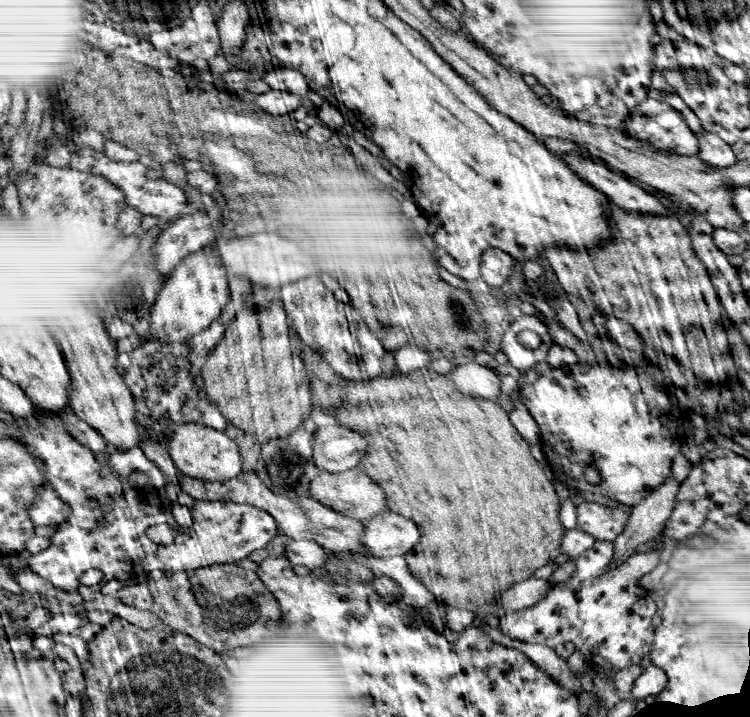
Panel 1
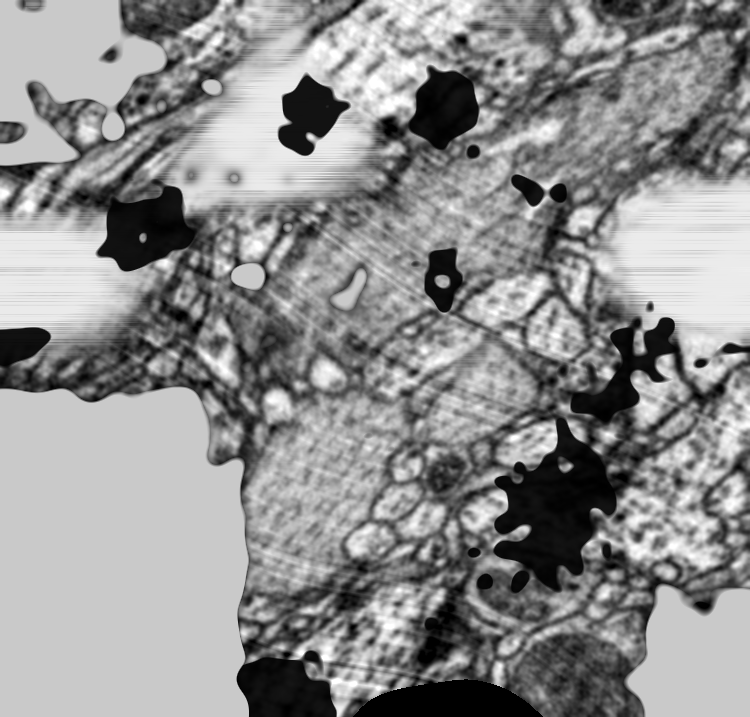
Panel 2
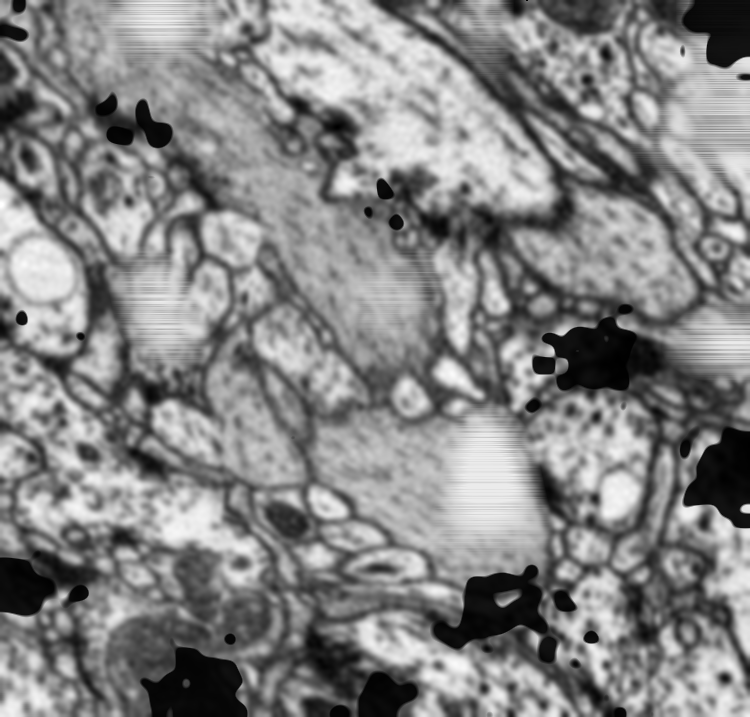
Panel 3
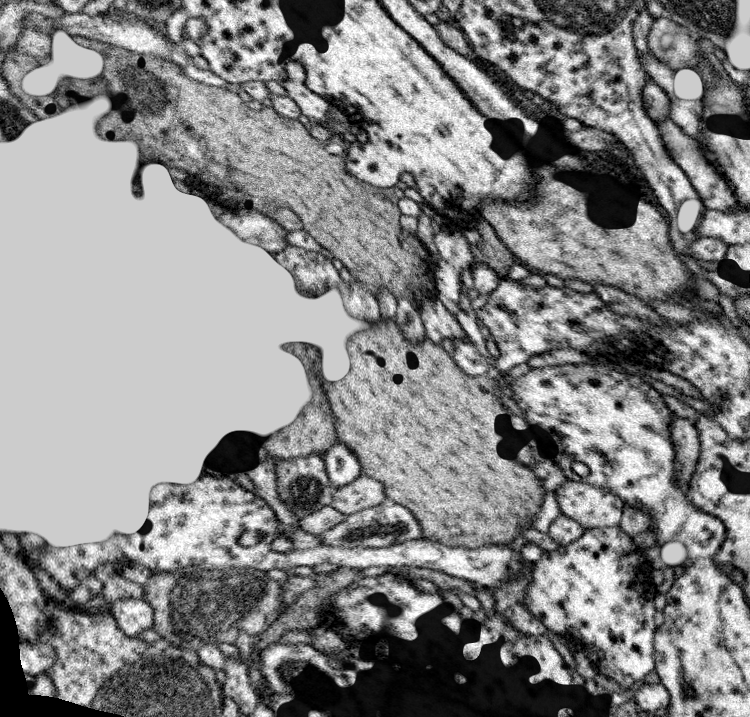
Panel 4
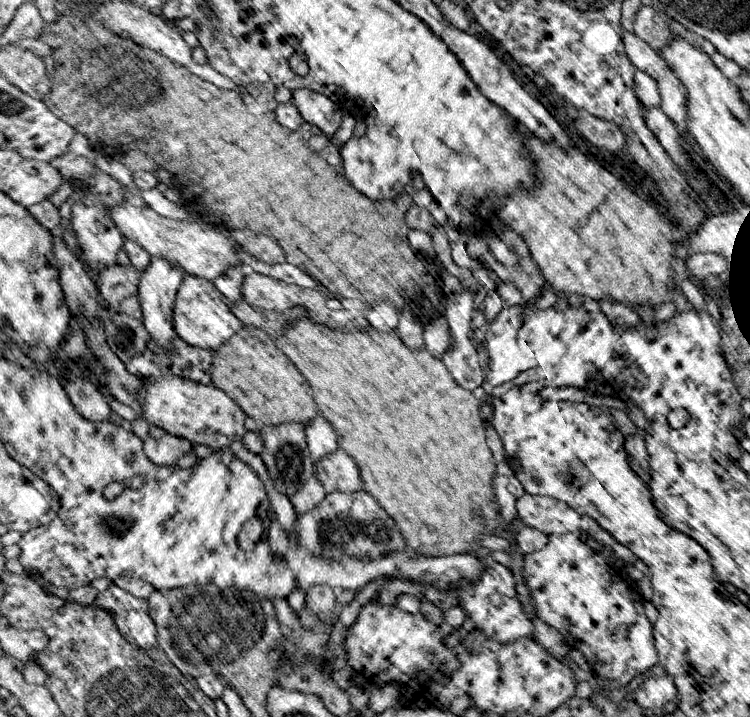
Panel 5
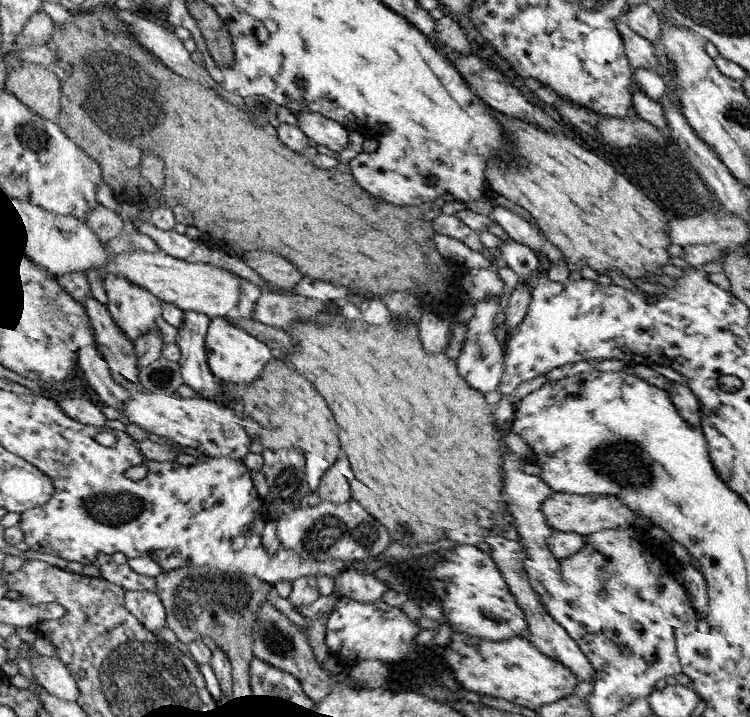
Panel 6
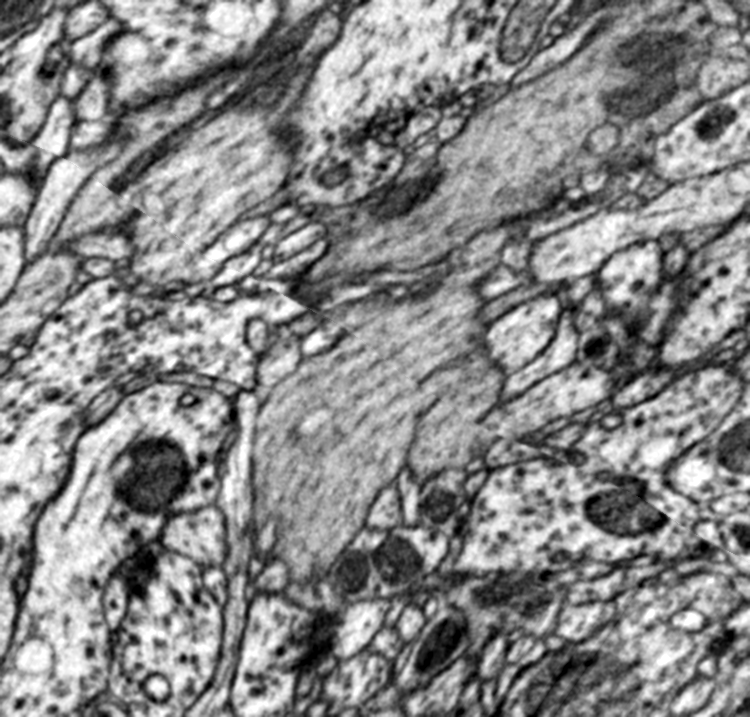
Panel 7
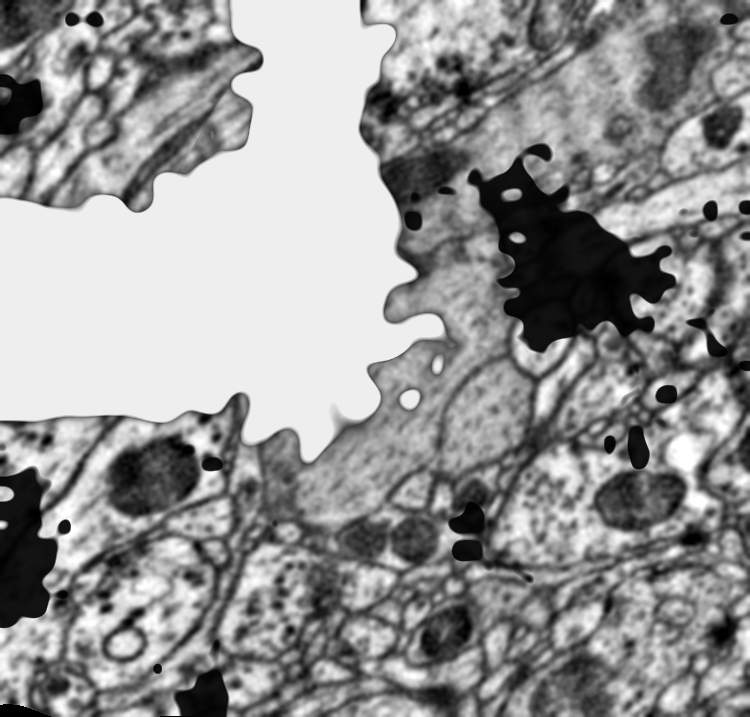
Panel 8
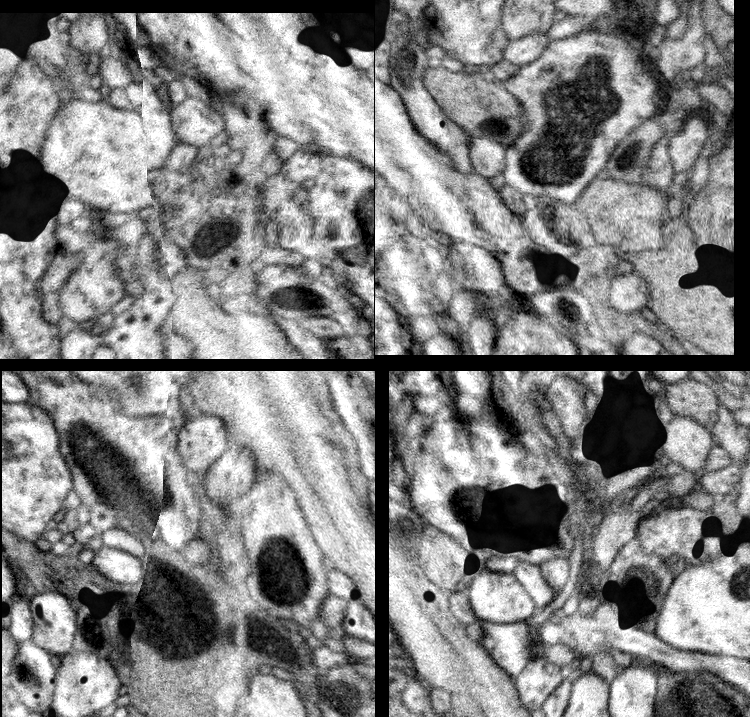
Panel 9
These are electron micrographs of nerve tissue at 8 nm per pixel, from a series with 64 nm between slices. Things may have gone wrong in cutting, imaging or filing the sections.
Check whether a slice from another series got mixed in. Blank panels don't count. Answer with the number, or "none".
9

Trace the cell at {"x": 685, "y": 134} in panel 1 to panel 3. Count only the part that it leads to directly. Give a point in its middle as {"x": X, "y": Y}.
{"x": 648, "y": 112}

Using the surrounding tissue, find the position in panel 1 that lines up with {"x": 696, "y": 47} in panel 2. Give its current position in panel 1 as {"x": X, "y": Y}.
{"x": 93, "y": 49}

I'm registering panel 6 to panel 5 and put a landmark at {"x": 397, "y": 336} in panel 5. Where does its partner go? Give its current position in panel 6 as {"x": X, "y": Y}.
{"x": 416, "y": 346}

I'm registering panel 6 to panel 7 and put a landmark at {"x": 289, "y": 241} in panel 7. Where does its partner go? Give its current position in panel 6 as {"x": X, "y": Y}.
{"x": 468, "y": 231}

